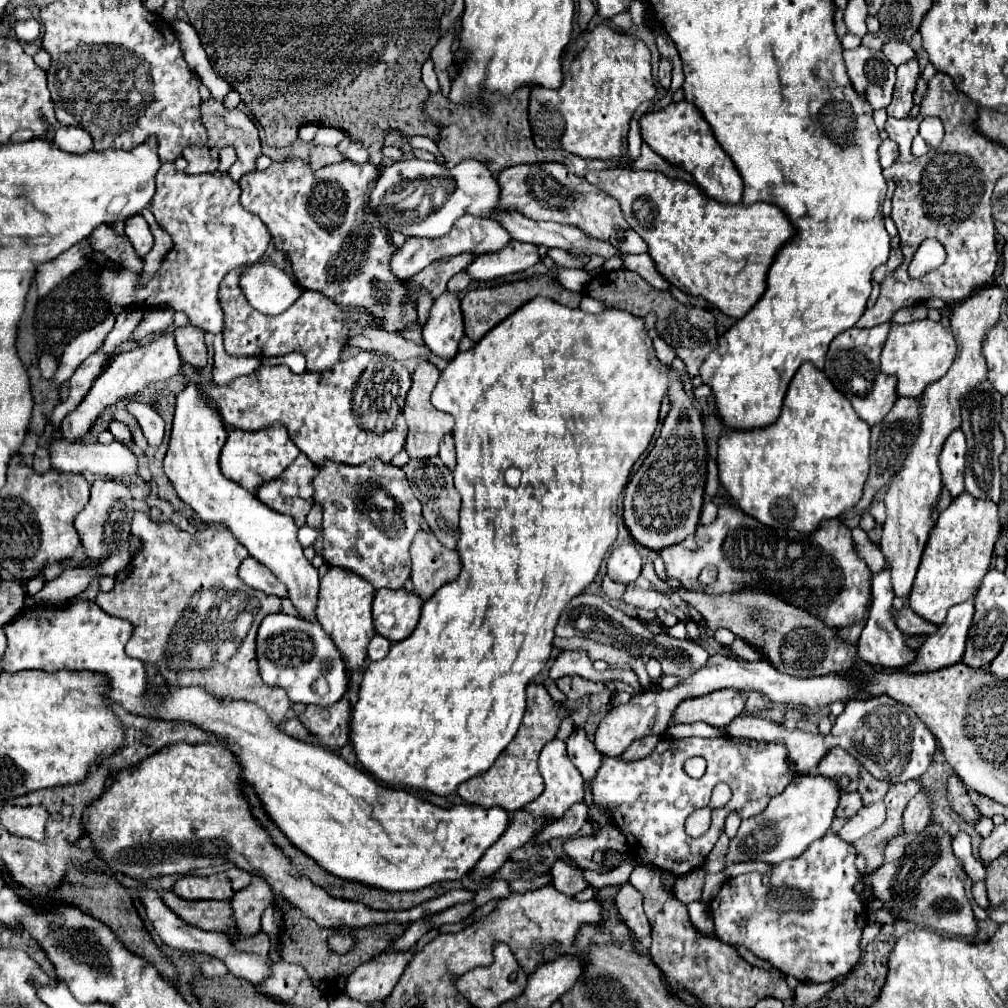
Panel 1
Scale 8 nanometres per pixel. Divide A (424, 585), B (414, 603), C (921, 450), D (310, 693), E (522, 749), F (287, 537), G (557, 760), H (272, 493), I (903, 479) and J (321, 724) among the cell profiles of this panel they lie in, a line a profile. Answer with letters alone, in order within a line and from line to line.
A
B
C I
D
E
F
G
H
J

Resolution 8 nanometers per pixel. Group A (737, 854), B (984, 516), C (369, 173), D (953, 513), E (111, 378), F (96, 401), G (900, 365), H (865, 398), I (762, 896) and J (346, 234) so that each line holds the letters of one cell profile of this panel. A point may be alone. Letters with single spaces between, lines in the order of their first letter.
A
B D
C J
E F
G
H
I

